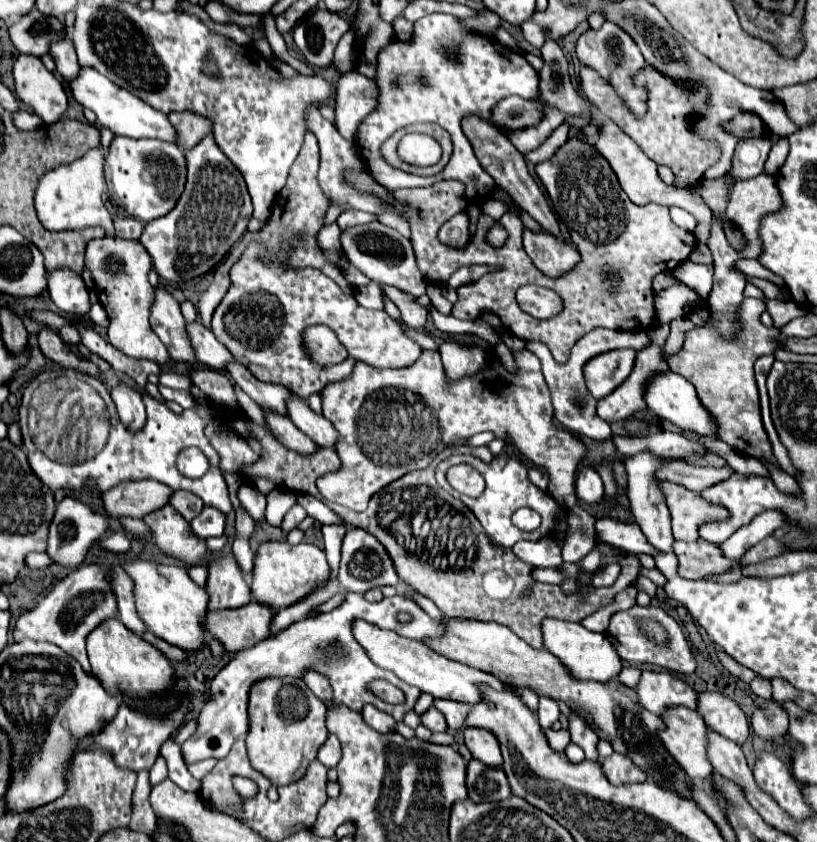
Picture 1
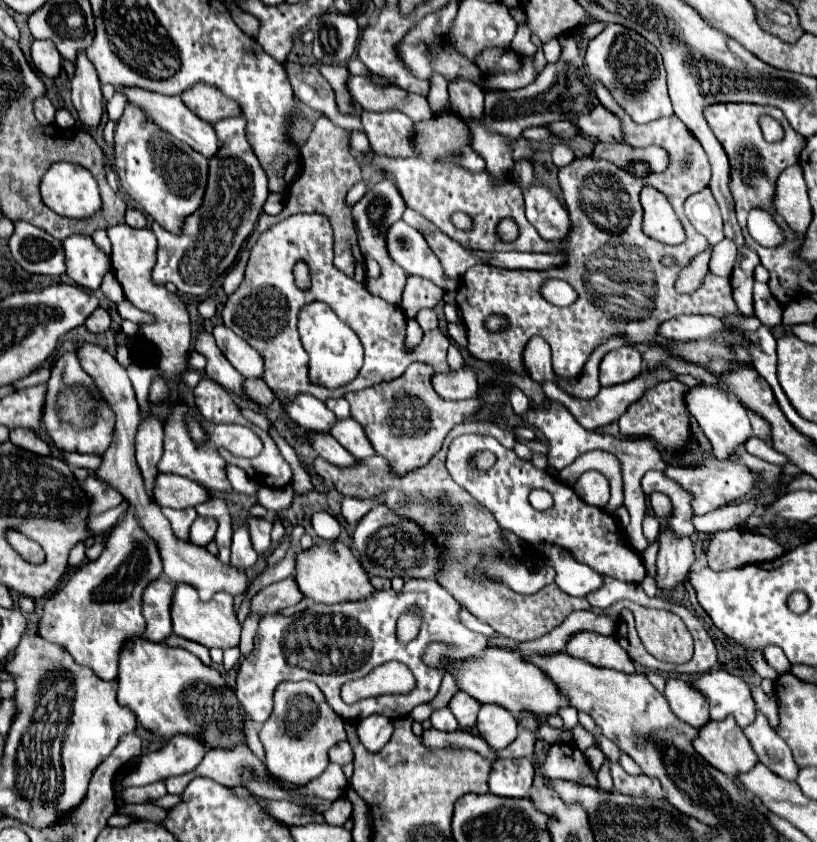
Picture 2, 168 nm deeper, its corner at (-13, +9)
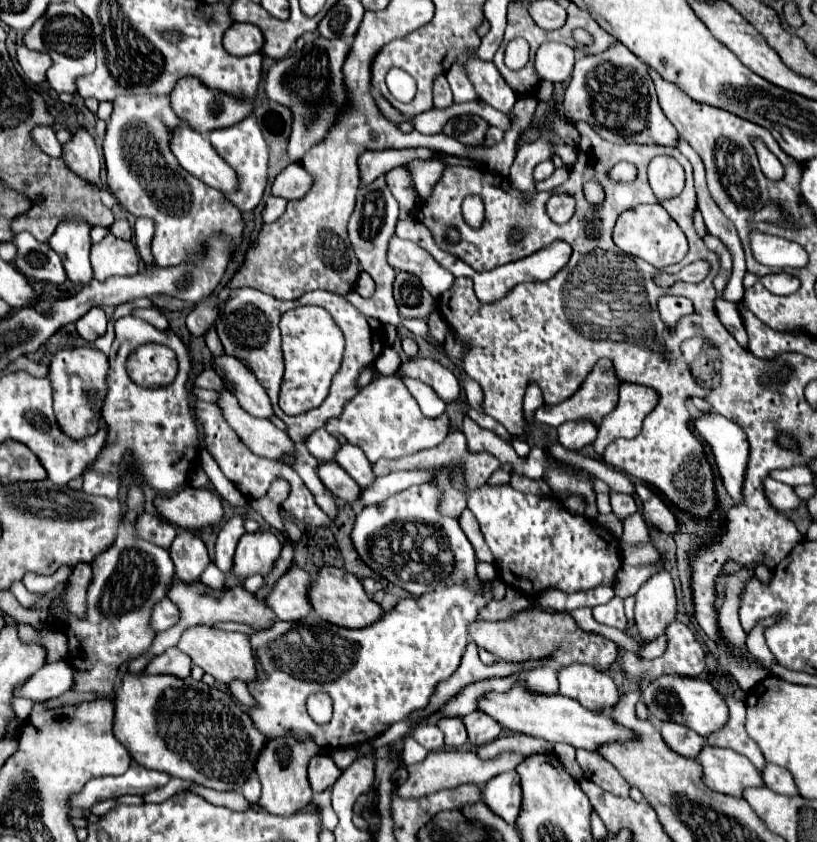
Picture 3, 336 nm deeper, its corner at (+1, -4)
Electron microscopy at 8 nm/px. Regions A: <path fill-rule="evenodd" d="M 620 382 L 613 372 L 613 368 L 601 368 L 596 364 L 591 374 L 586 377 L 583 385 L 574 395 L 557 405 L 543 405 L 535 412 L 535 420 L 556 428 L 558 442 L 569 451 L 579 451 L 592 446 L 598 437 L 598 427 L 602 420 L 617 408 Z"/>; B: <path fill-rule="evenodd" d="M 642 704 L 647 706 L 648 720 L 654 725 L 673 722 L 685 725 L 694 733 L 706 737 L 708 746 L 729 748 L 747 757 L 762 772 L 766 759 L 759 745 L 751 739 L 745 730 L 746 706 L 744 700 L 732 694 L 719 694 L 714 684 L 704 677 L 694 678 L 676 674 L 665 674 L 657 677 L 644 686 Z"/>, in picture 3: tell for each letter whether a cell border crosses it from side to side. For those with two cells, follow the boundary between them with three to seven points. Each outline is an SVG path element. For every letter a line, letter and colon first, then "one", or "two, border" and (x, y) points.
A: two, border (556, 428), (565, 421), (582, 419), (590, 421), (597, 428)
B: two, border (723, 695), (722, 699), (728, 708), (728, 717), (719, 728), (711, 732), (706, 738)

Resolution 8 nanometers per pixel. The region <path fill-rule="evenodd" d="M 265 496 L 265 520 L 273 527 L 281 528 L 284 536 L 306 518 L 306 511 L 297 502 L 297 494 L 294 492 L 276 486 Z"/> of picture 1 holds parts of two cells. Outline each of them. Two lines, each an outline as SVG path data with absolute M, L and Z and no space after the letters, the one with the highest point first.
M274 487L266 496L265 520L273 527L279 527L286 512L297 503L297 494L288 489Z
M296 503L289 511L286 512L284 520L280 525L281 531L283 531L284 536L290 533L290 530L297 528L300 522L306 518L306 511L301 507L300 503Z

